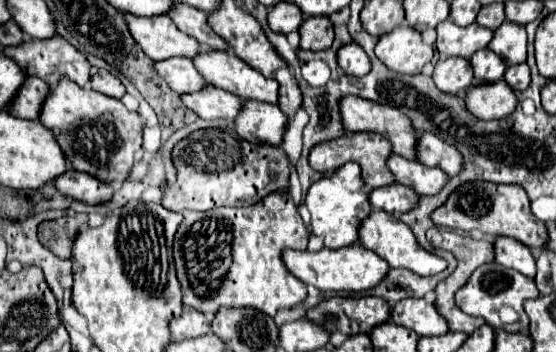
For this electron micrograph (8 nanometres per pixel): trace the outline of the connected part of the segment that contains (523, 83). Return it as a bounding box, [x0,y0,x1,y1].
[504,64,530,90]

